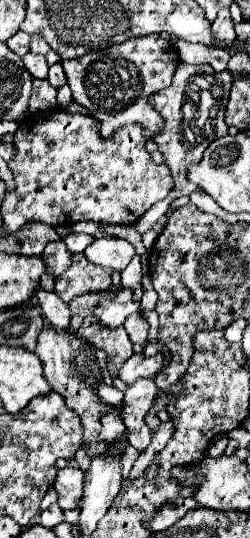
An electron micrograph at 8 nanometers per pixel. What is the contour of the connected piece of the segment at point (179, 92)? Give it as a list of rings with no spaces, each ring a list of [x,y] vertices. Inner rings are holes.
[[[179,64],[173,82],[169,88],[151,94],[149,104],[163,116],[163,130],[161,134],[155,134],[155,142],[159,144],[159,150],[165,156],[165,162],[171,168],[171,174],[175,178],[175,190],[165,200],[167,206],[175,196],[185,196],[189,192],[181,192],[181,188],[187,184],[187,164],[185,162],[199,162],[205,148],[221,138],[227,136],[227,124],[225,124],[225,106],[229,100],[229,88],[233,84],[233,76],[229,72],[213,72],[207,66],[191,66],[191,64]],[[211,100],[211,108],[203,108],[203,104]]]

